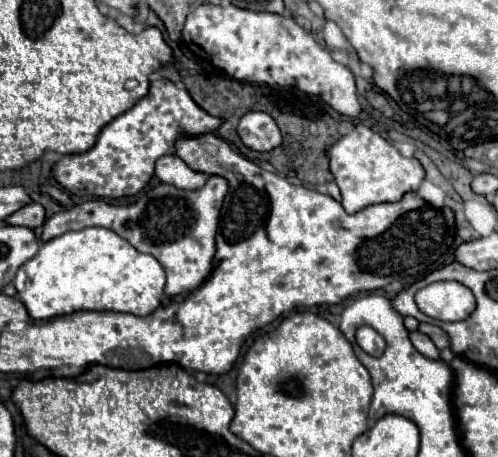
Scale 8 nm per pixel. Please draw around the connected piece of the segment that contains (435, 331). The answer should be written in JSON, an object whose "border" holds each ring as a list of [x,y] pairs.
{"border":[[[421,323],[419,325],[419,331],[429,335],[433,339],[433,343],[437,345],[437,349],[445,349],[449,345],[449,337],[445,337],[445,331],[437,325],[429,325],[429,323]]]}

